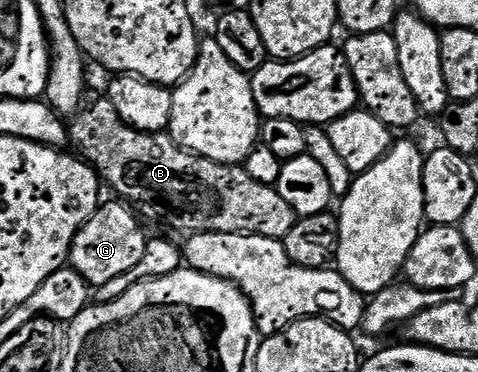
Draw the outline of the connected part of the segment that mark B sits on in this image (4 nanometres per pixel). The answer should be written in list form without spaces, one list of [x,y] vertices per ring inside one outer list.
[[[106,97],[90,103],[81,106],[71,116],[68,138],[71,146],[77,147],[75,150],[79,158],[88,166],[95,167],[96,174],[121,195],[117,195],[121,200],[135,205],[148,215],[156,214],[162,222],[169,223],[174,230],[184,231],[183,233],[238,233],[283,241],[286,233],[294,229],[298,218],[296,211],[286,205],[286,200],[276,192],[275,187],[262,185],[262,181],[254,181],[254,177],[250,177],[243,166],[215,163],[206,157],[195,155],[192,151],[184,150],[172,140],[171,134],[139,131],[126,125],[126,121],[118,117],[118,109],[114,109],[114,105]]]

